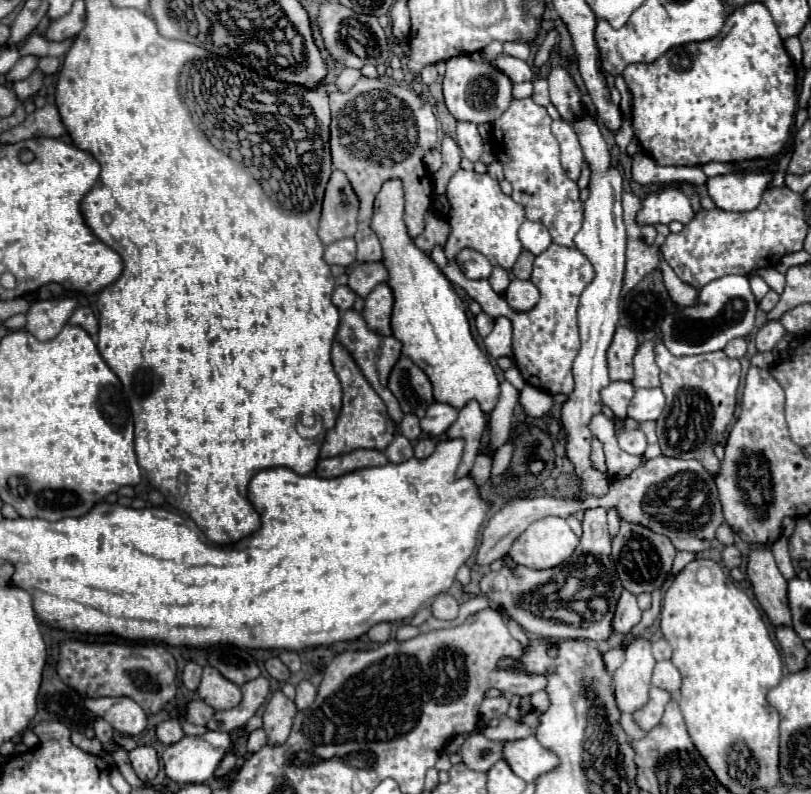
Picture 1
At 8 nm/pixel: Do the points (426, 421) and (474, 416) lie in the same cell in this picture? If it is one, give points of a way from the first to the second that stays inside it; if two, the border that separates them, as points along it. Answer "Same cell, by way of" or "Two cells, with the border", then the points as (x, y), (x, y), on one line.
Two cells, with the border (445, 437), (447, 430), (453, 425), (453, 422), (457, 420), (459, 409)

